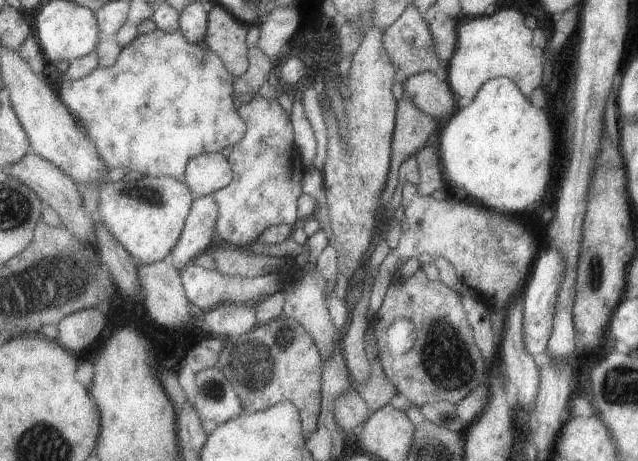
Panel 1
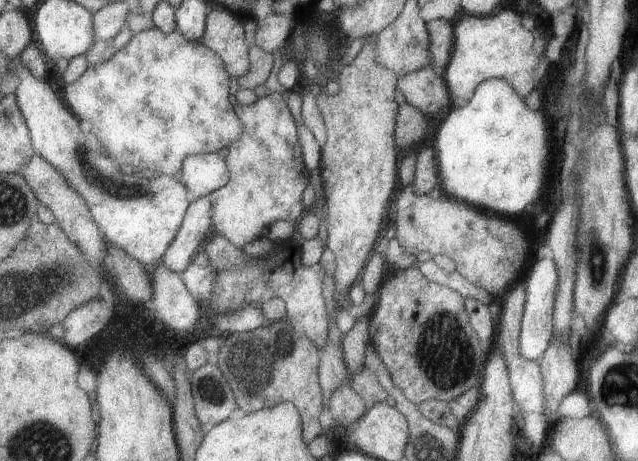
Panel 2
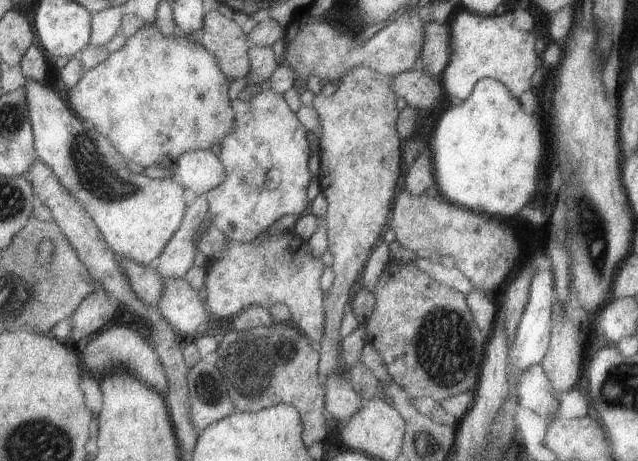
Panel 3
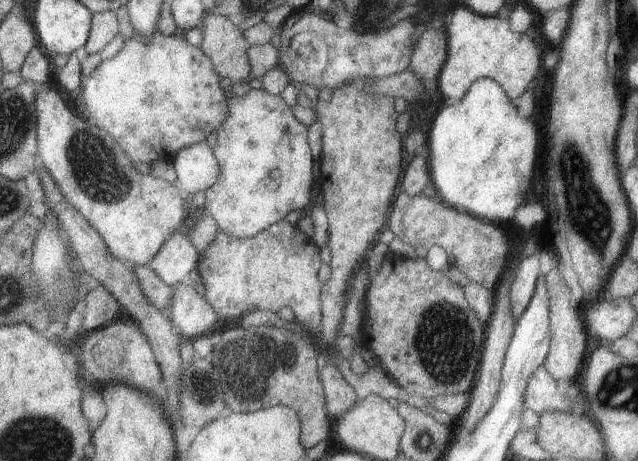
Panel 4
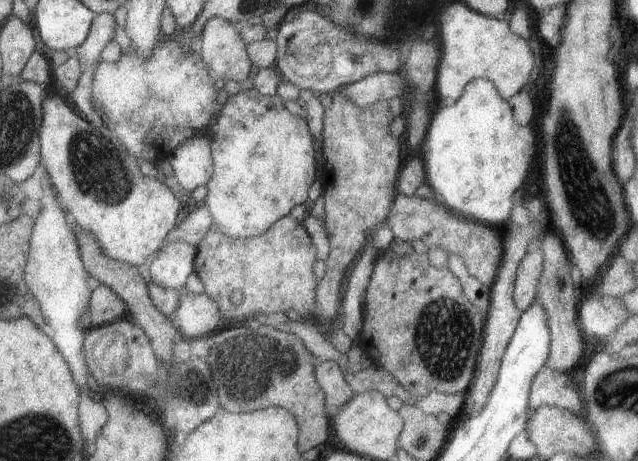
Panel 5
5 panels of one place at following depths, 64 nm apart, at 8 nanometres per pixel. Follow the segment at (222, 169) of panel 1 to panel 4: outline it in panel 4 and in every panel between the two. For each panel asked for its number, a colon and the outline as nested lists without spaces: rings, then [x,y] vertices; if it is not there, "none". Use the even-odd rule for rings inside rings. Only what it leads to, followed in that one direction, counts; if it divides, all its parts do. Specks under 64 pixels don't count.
2: [[[223,154],[185,156],[179,182],[191,190],[195,198],[205,198],[207,194],[223,188],[229,182],[229,168]]]
3: [[[193,150],[181,154],[175,168],[175,180],[183,190],[191,190],[197,196],[219,186],[225,178],[225,168],[215,150]]]
4: [[[205,140],[179,150],[173,158],[173,168],[177,174],[177,188],[183,194],[205,192],[219,178],[217,158],[213,154],[213,142]]]

